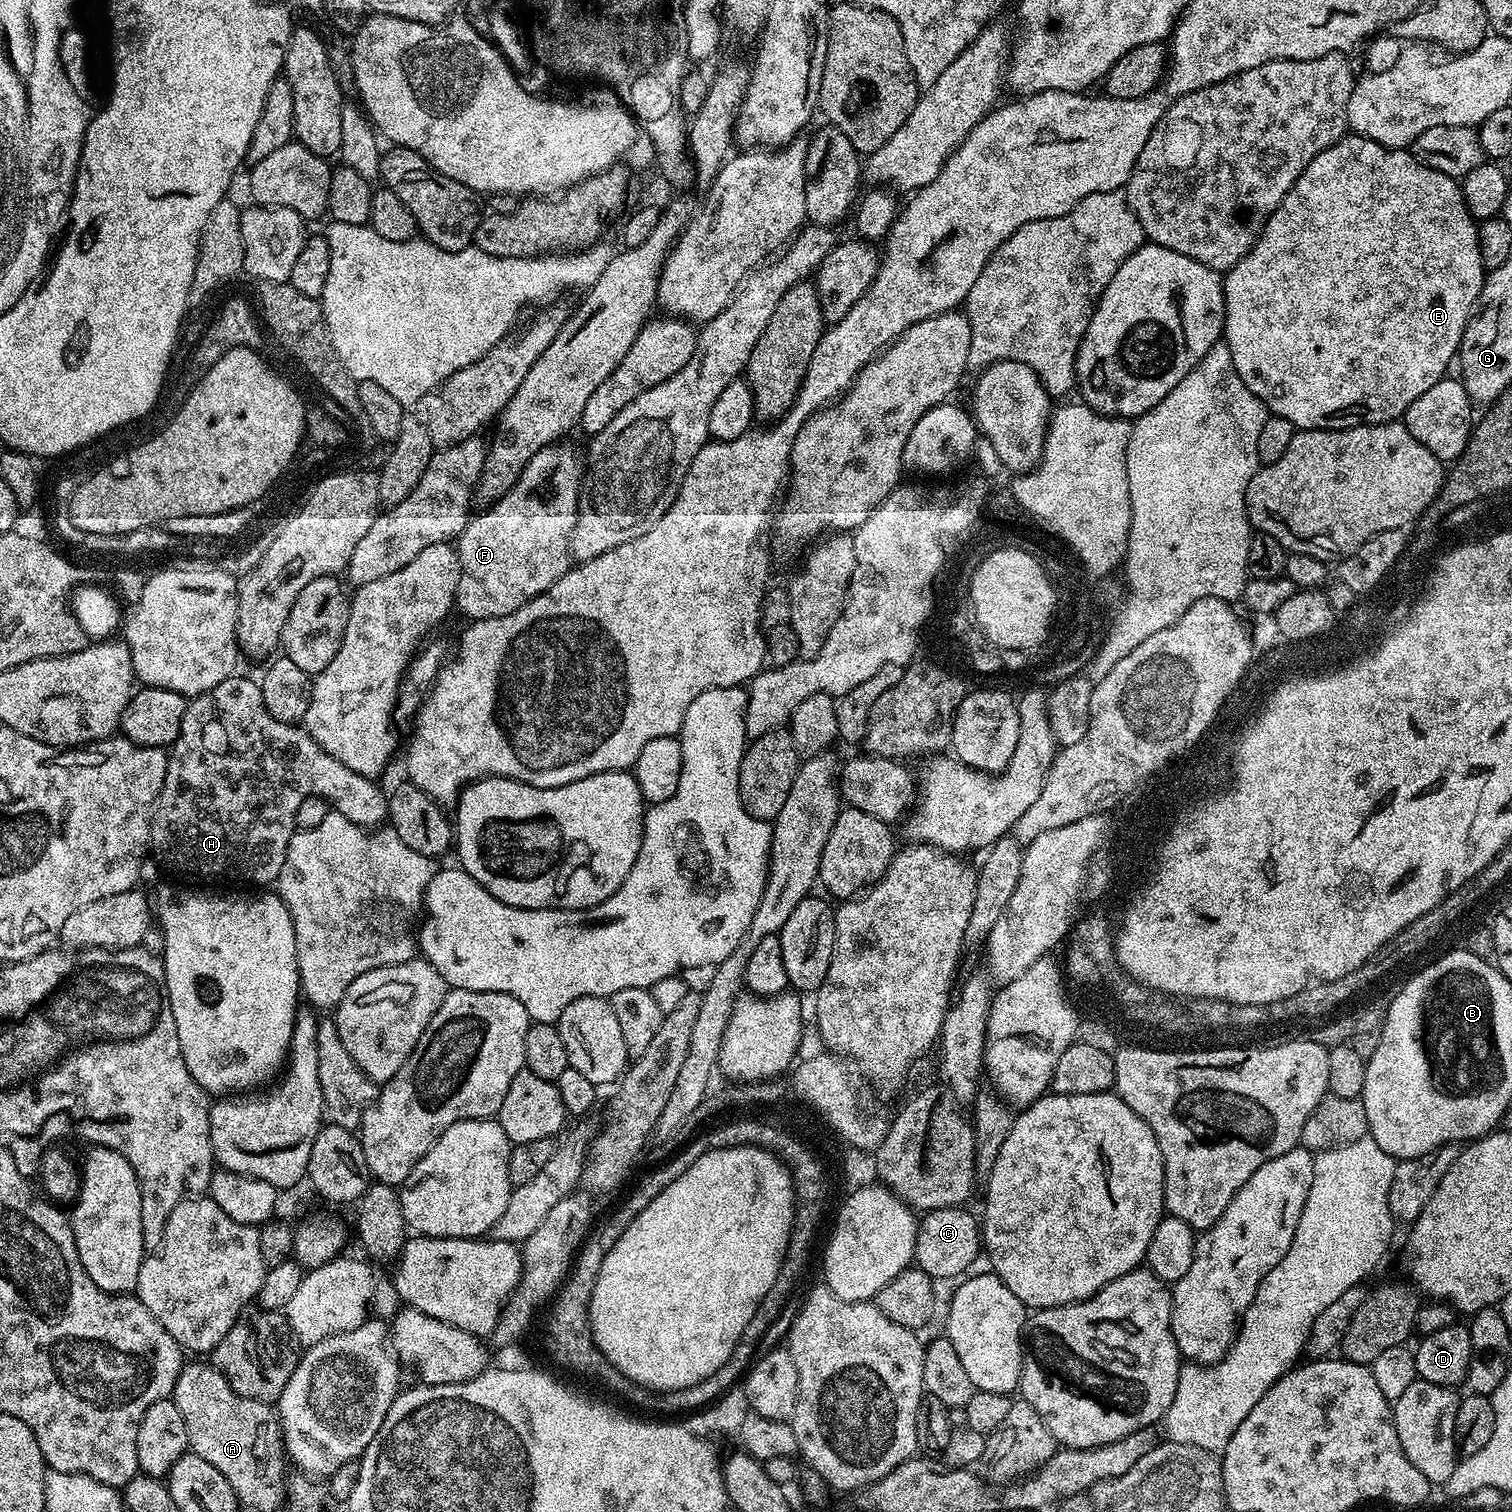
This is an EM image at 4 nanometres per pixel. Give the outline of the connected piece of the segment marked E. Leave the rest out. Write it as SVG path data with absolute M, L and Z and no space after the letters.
M1346 134L1337 144L1322 150L1322 154L1318 154L1318 158L1314 158L1314 162L1310 162L1310 166L1306 166L1306 170L1302 170L1298 182L1294 182L1294 186L1288 191L1286 198L1276 207L1276 211L1268 217L1264 228L1260 231L1260 237L1256 240L1255 246L1223 277L1224 334L1222 340L1223 343L1230 346L1230 358L1234 358L1234 370L1238 370L1238 378L1242 378L1242 382L1246 382L1248 389L1268 407L1271 415L1286 418L1298 430L1307 430L1309 428L1353 428L1359 424L1390 424L1399 421L1403 417L1404 412L1410 406L1410 402L1414 402L1414 398L1422 398L1422 394L1426 394L1426 390L1430 390L1430 386L1434 386L1434 382L1445 379L1447 372L1444 371L1447 370L1448 363L1451 360L1453 363L1457 359L1460 343L1468 325L1468 319L1472 316L1472 310L1476 307L1476 300L1479 298L1480 291L1484 285L1485 275L1486 269L1480 253L1478 224L1466 210L1466 202L1457 177L1447 176L1438 170L1426 167L1422 162L1418 162L1418 158L1412 155L1411 151L1402 148L1387 148L1365 136Z

